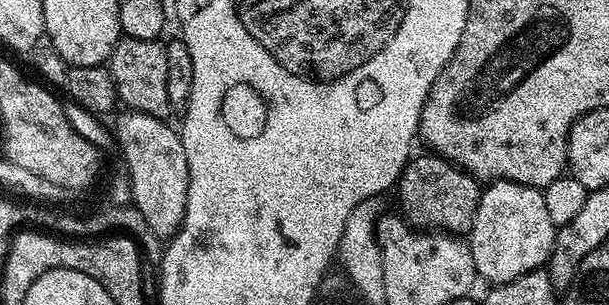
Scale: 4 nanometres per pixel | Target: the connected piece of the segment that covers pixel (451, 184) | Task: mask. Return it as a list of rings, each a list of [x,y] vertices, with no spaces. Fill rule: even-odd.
[[[426,151],[423,154],[423,157],[411,156],[398,176],[396,194],[398,193],[398,201],[402,204],[401,216],[423,231],[441,231],[451,235],[469,234],[482,193],[470,193],[463,169],[437,157],[435,153]]]

